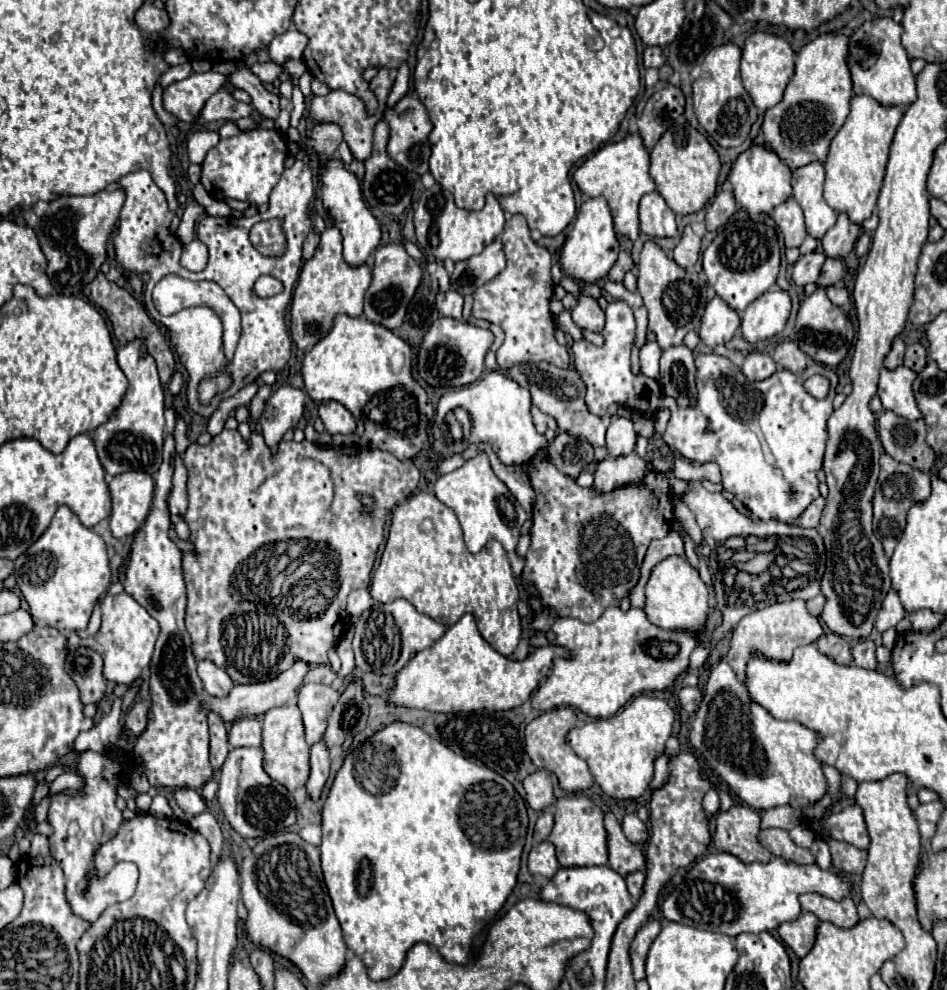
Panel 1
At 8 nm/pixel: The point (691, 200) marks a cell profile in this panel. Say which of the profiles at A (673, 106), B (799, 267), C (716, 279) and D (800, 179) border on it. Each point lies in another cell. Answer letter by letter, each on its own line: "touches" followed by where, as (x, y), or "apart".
A: touches (663, 133)
B: apart
C: apart
D: apart

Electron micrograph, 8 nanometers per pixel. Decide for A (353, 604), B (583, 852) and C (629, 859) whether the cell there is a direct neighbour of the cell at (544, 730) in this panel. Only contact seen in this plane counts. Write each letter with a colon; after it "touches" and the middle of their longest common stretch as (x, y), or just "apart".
A: apart
B: touches (574, 794)
C: apart

